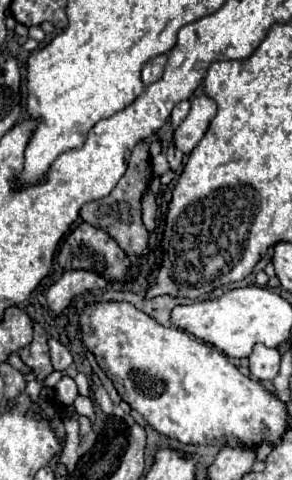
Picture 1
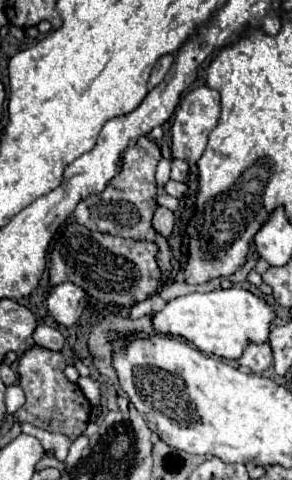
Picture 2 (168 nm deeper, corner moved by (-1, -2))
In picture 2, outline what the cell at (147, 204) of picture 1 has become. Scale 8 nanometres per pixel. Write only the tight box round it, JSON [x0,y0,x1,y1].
[152,207,174,237]

